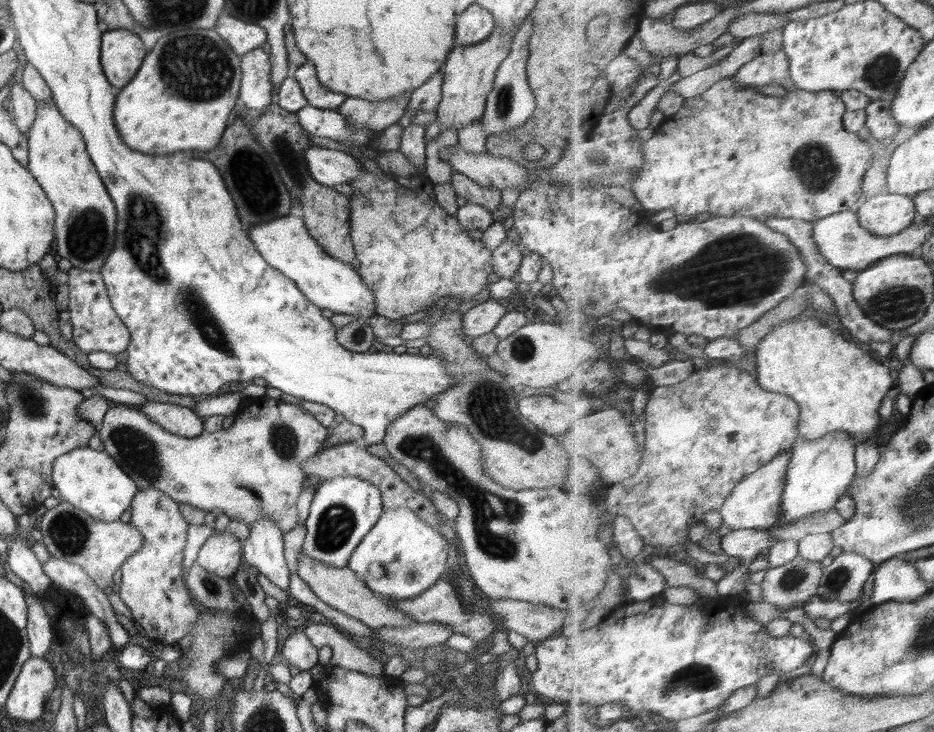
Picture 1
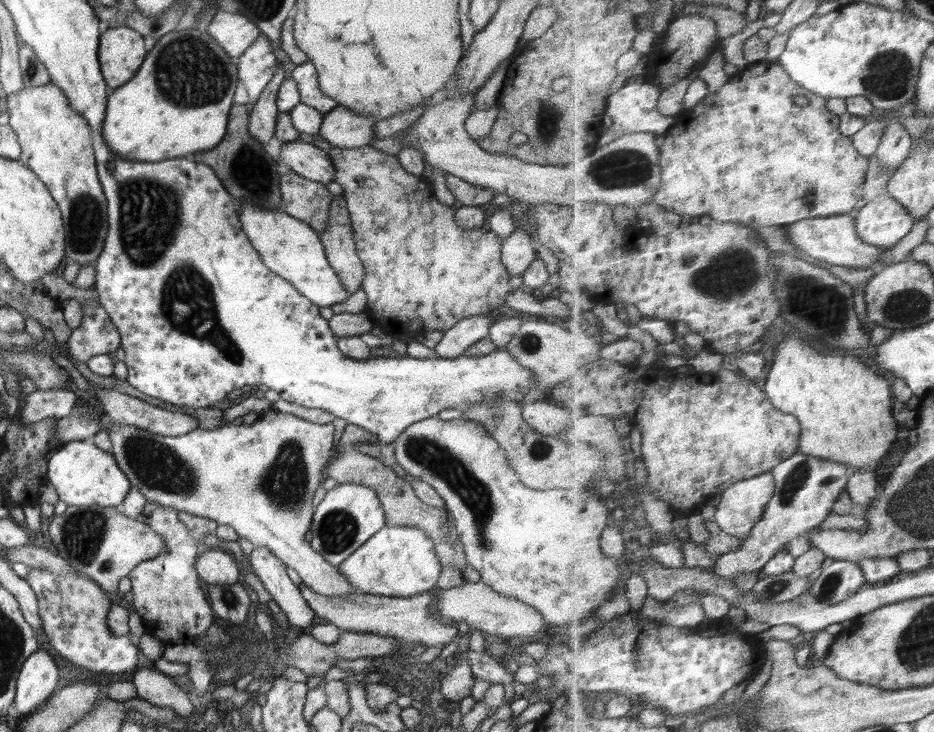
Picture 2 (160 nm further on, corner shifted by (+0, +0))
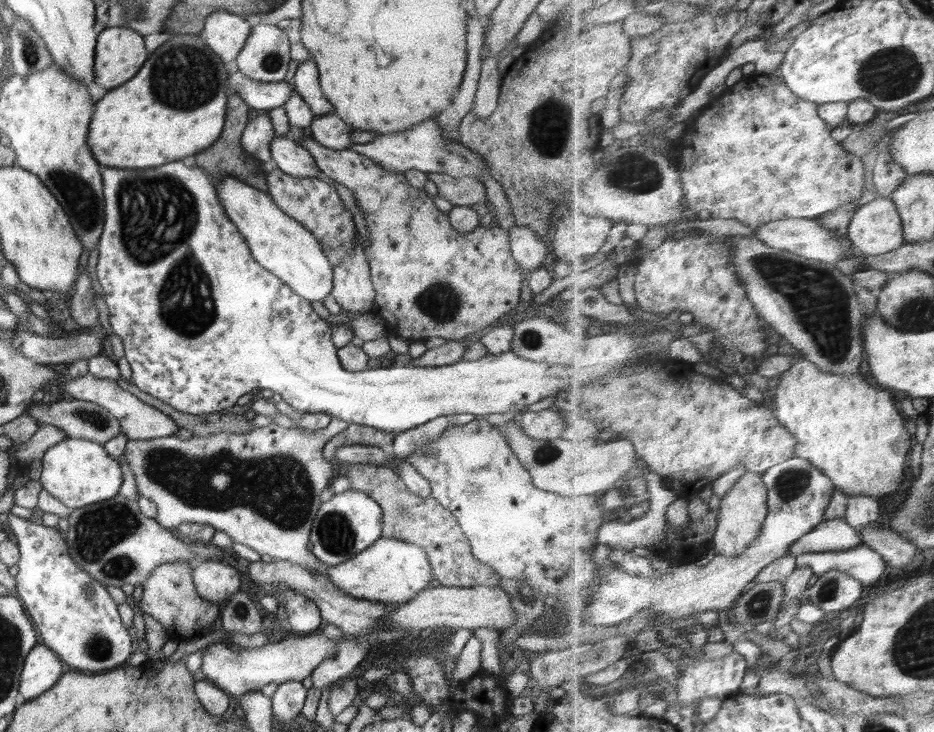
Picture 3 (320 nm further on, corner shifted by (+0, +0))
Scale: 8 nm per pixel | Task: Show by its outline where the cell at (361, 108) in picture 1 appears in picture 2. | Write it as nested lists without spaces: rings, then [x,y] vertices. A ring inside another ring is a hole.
[[[336,105],[330,112],[323,115],[322,128],[320,128],[319,136],[325,139],[332,147],[360,148],[371,145],[374,140],[374,124],[376,121],[370,116],[364,116],[359,112],[352,112],[345,106]]]

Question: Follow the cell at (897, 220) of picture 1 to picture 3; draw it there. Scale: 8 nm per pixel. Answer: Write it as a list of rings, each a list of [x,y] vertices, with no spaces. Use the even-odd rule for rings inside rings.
[[[885,197],[861,206],[848,235],[865,255],[883,255],[902,248],[907,242],[899,206]]]

